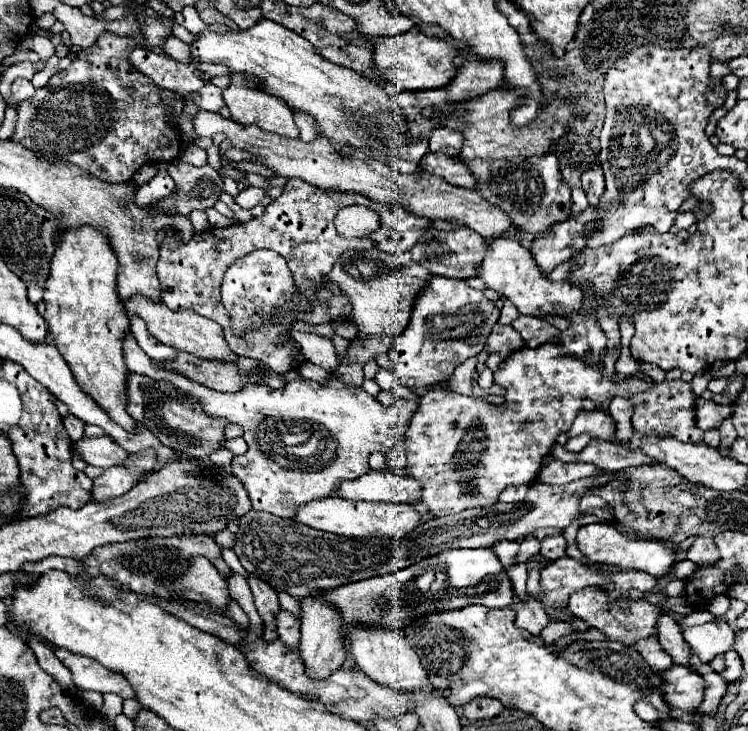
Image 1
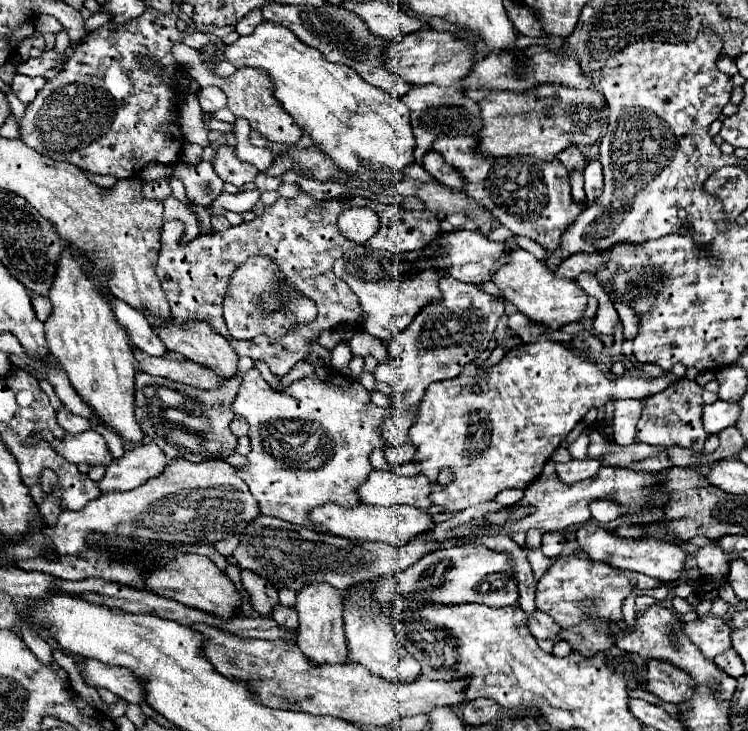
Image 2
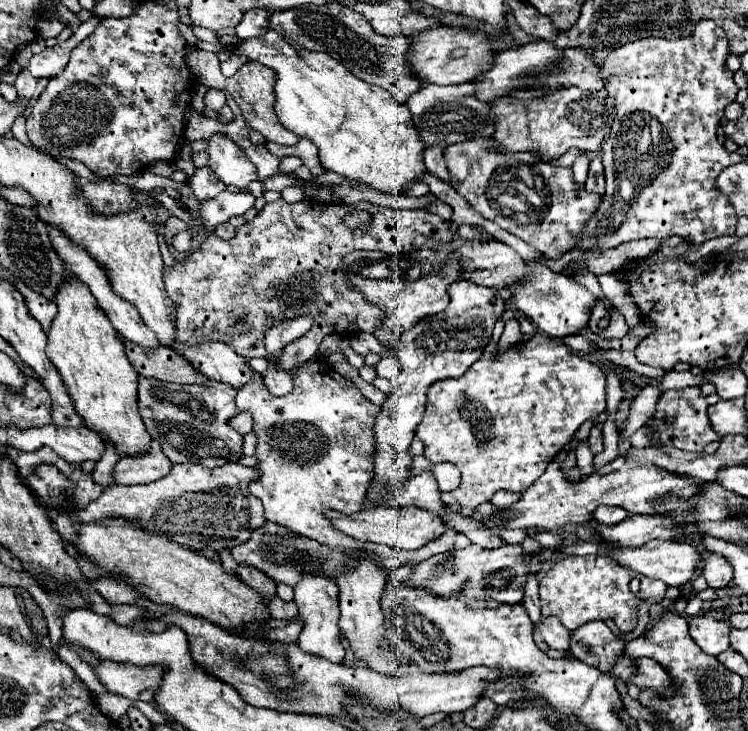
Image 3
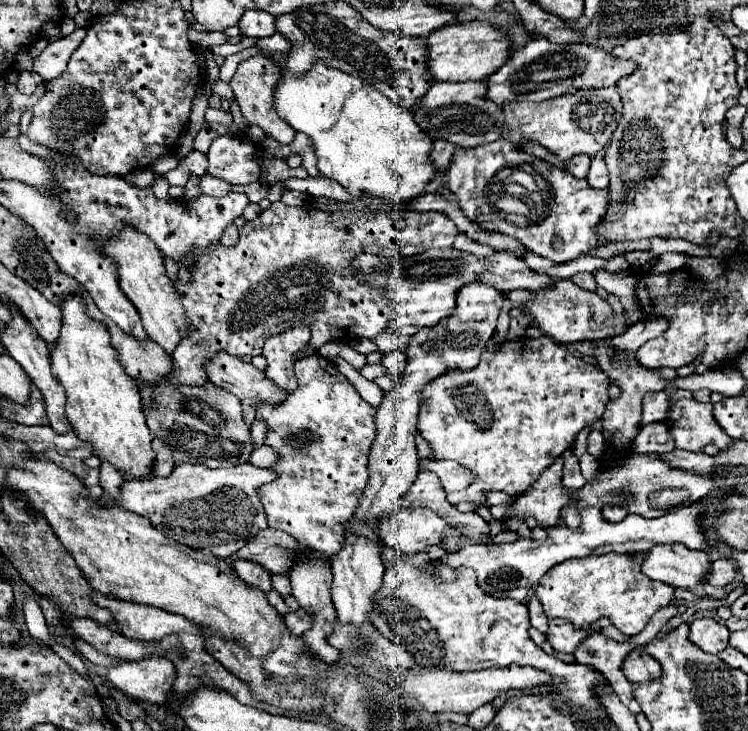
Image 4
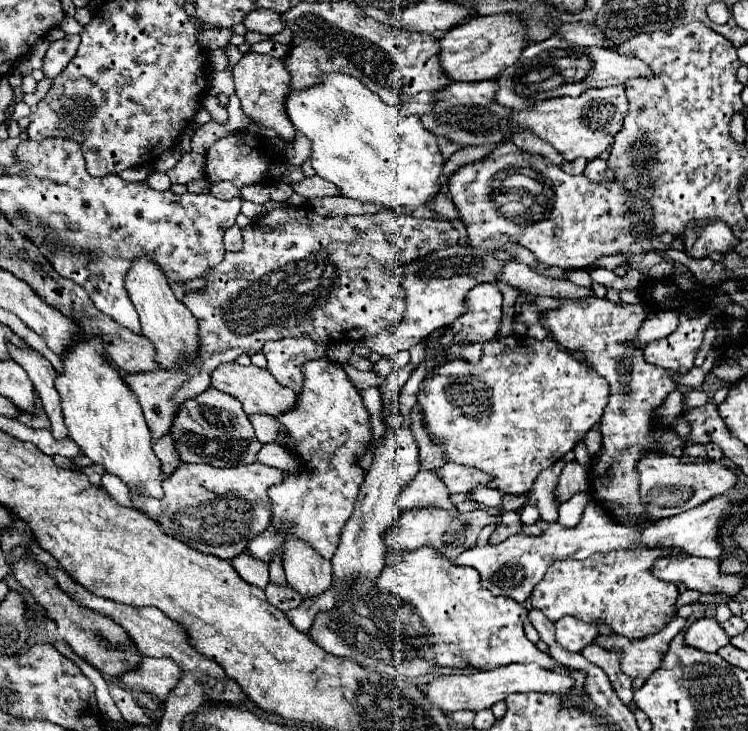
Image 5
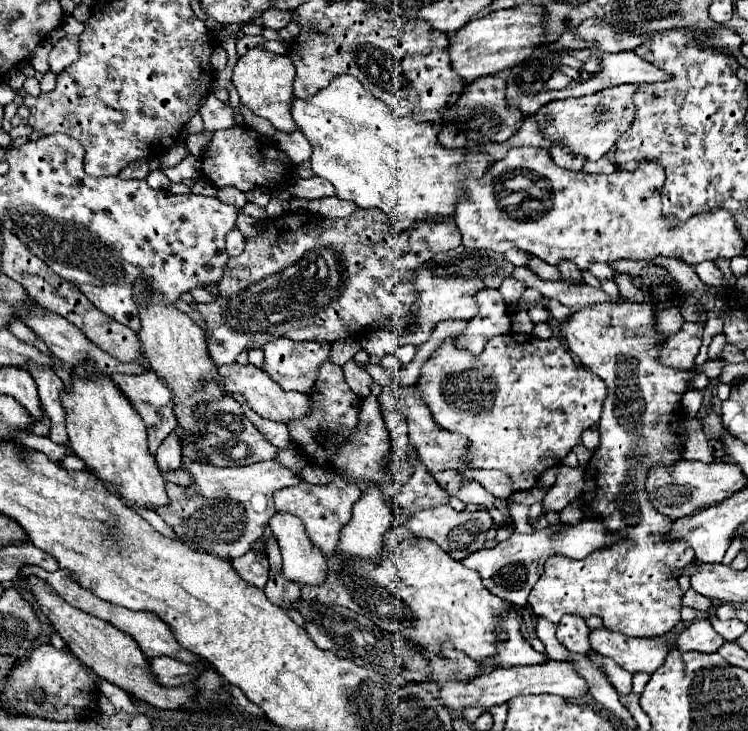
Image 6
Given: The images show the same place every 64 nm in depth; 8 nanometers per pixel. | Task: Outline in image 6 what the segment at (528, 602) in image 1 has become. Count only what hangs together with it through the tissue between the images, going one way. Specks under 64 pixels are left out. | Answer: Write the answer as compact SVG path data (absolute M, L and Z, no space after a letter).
M564 616L558 622L558 640L570 652L586 654L590 650L590 628L580 616Z

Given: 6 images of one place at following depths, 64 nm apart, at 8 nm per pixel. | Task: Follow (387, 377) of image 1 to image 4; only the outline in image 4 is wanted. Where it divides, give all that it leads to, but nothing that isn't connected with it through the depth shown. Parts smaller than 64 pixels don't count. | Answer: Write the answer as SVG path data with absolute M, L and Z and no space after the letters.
M388 352L388 354L382 356L382 362L380 364L386 368L386 374L390 378L396 378L406 368L406 354L404 352Z

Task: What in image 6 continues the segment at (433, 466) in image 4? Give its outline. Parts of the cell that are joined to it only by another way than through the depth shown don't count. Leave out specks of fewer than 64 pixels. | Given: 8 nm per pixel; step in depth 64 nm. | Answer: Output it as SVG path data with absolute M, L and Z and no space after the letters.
M466 468L466 470L456 470L456 474L462 480L476 480L480 482L488 492L492 492L496 498L508 498L514 494L510 478L500 472L500 470L476 470L476 468Z

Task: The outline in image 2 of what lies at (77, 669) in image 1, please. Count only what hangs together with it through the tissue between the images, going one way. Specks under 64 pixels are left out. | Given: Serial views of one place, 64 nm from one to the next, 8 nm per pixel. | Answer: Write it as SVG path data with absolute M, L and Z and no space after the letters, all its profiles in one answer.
M76 660L76 666L88 686L106 688L126 702L140 704L144 700L144 688L132 672L126 672L124 668L116 666L106 666L98 660Z

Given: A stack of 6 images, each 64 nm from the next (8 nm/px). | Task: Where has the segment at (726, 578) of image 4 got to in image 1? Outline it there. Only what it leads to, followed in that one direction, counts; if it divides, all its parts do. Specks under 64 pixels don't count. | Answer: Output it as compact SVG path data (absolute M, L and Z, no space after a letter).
M700 536L700 538L694 538L692 546L688 548L686 552L686 558L692 560L694 564L700 564L700 566L706 566L708 562L716 562L718 560L718 548L714 546L712 538L706 538L706 536Z

